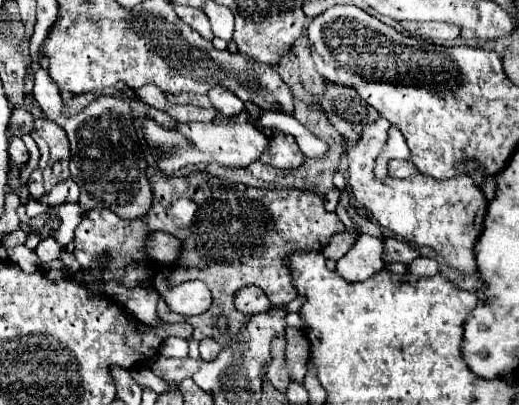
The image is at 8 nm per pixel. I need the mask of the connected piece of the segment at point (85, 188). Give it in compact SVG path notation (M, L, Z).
M37 58L31 62L31 74L35 76L33 96L39 102L43 114L57 122L71 142L71 178L79 184L79 206L83 212L93 208L107 208L121 218L139 218L149 210L151 186L145 178L145 158L137 142L135 126L131 120L131 108L125 100L115 96L101 96L95 106L87 106L77 116L63 112L63 99L51 76L39 66Z

